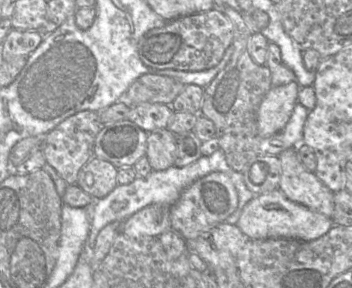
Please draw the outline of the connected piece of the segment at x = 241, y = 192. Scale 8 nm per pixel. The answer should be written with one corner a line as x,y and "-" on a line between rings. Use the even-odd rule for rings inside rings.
217,150
210,156
202,155
198,160
187,166
172,166
166,170
161,171
152,170
145,177
136,177
135,180
130,184
118,184
113,189
113,191
111,191
107,196
96,200
96,204
94,206
94,216
90,226
90,232
84,244
84,251
86,252
86,261
91,265
97,235
107,224
110,224
112,222
124,222
135,212
152,204
173,205
174,203
176,203
176,201
181,196
182,192
188,186
190,186
196,180
212,172
222,172
229,176
237,190
237,209
225,220
225,223
227,224
236,225
244,206
256,195
246,187
242,173
233,170
228,165
223,151

